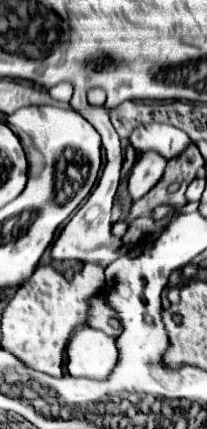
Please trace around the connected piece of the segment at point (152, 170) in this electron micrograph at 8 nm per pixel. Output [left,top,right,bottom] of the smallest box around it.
[127,152,167,200]

